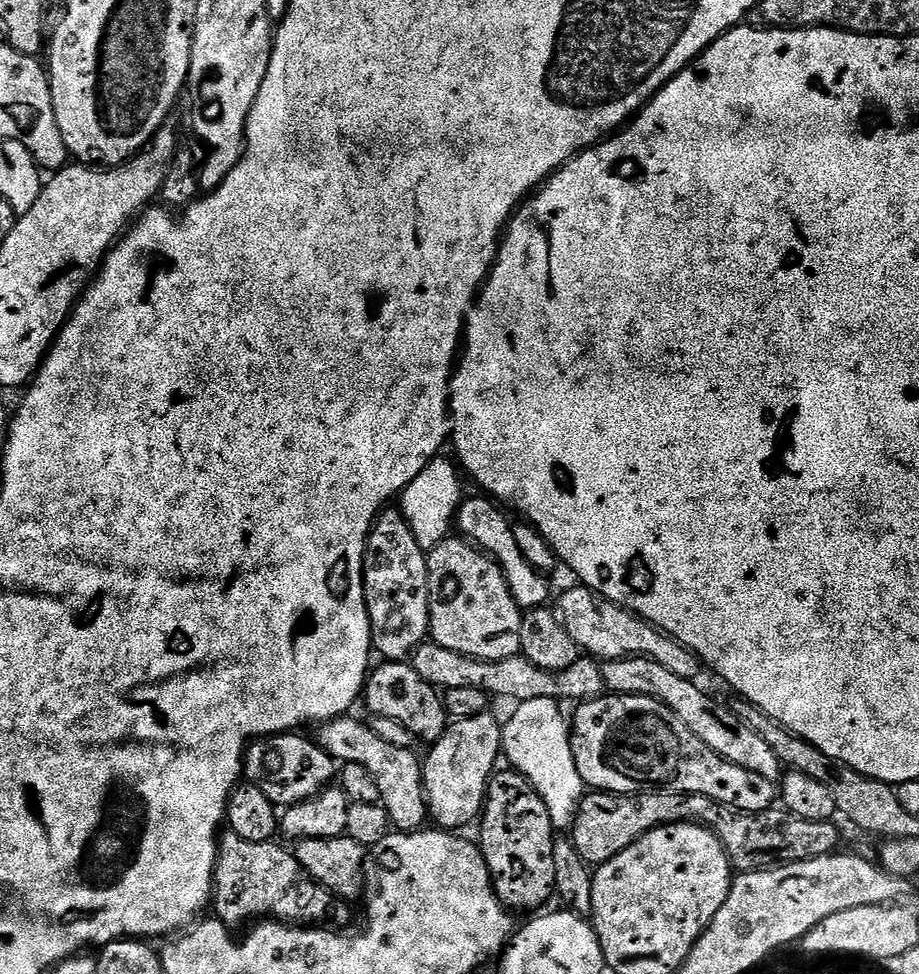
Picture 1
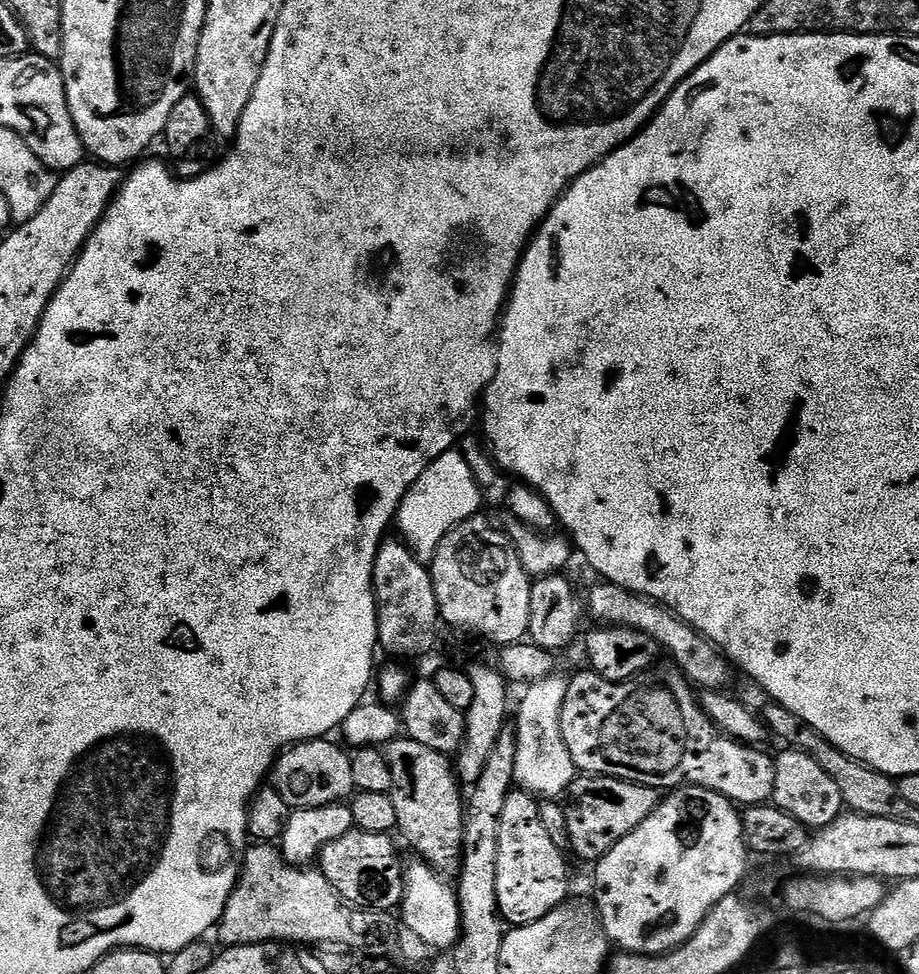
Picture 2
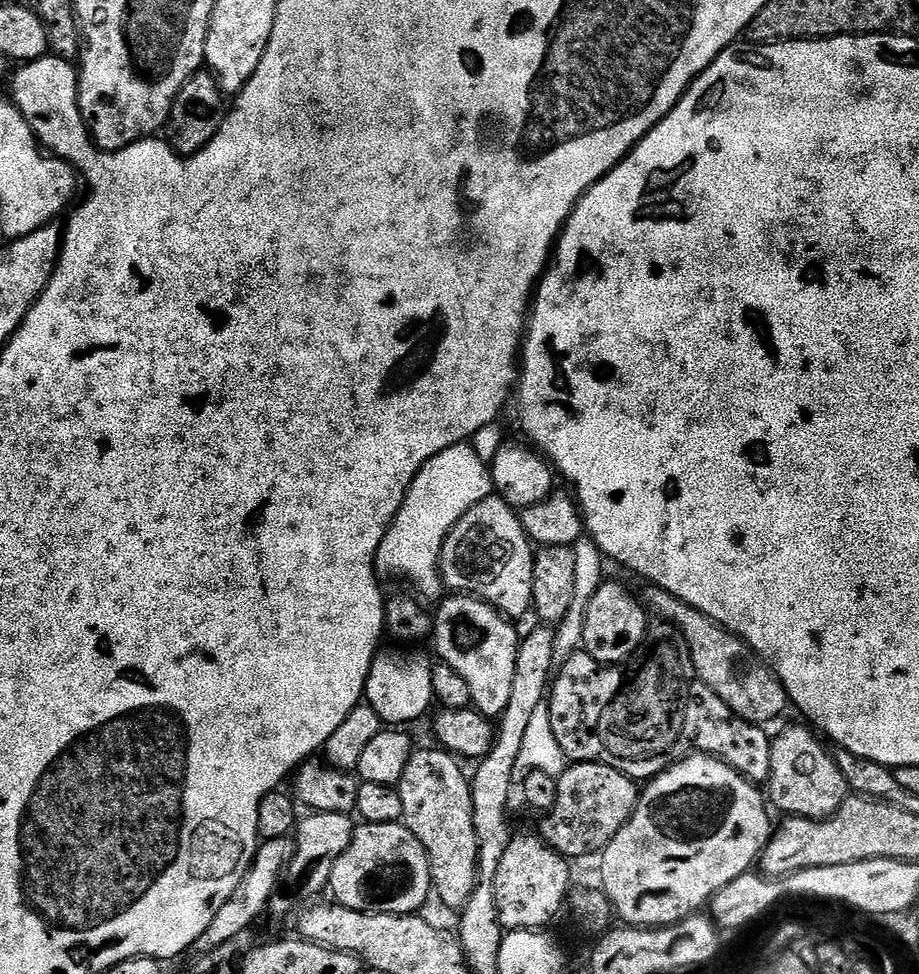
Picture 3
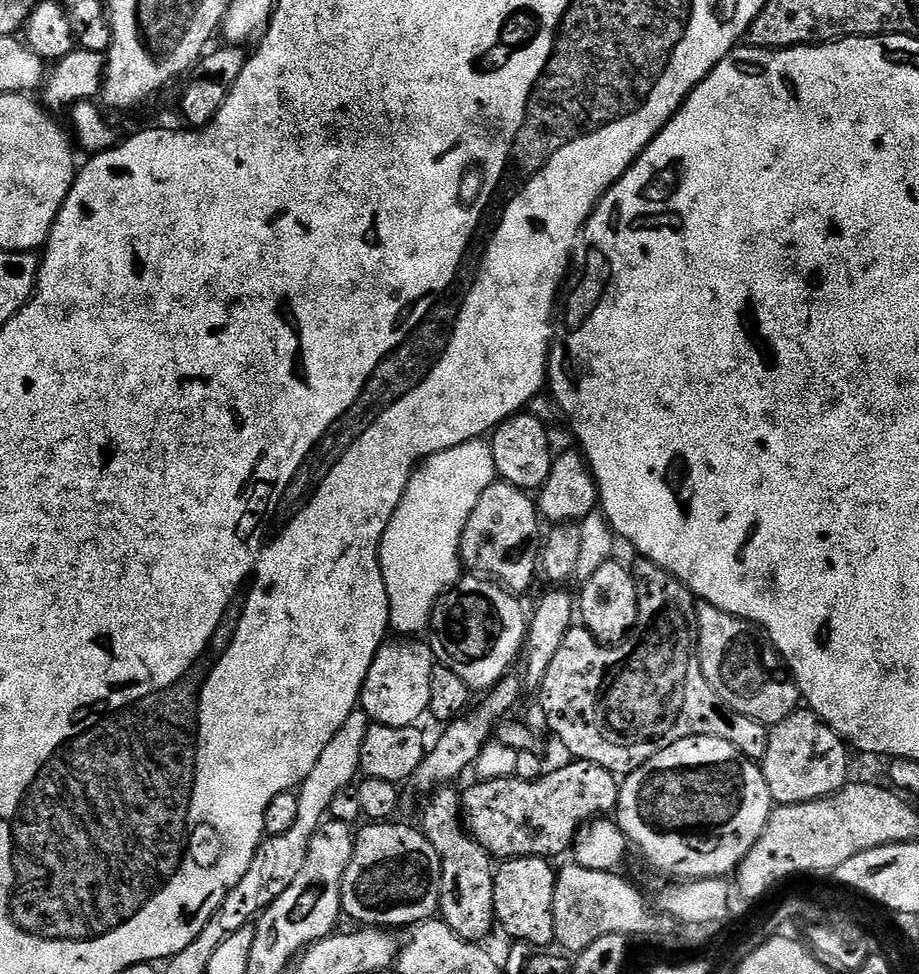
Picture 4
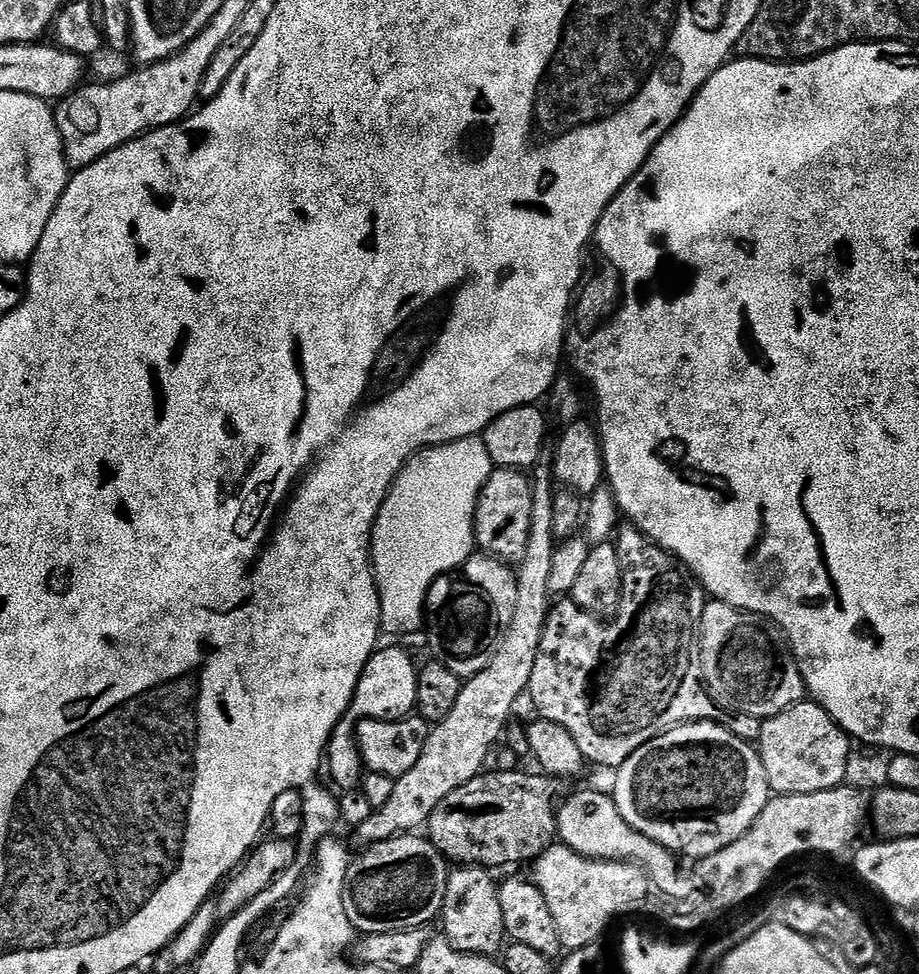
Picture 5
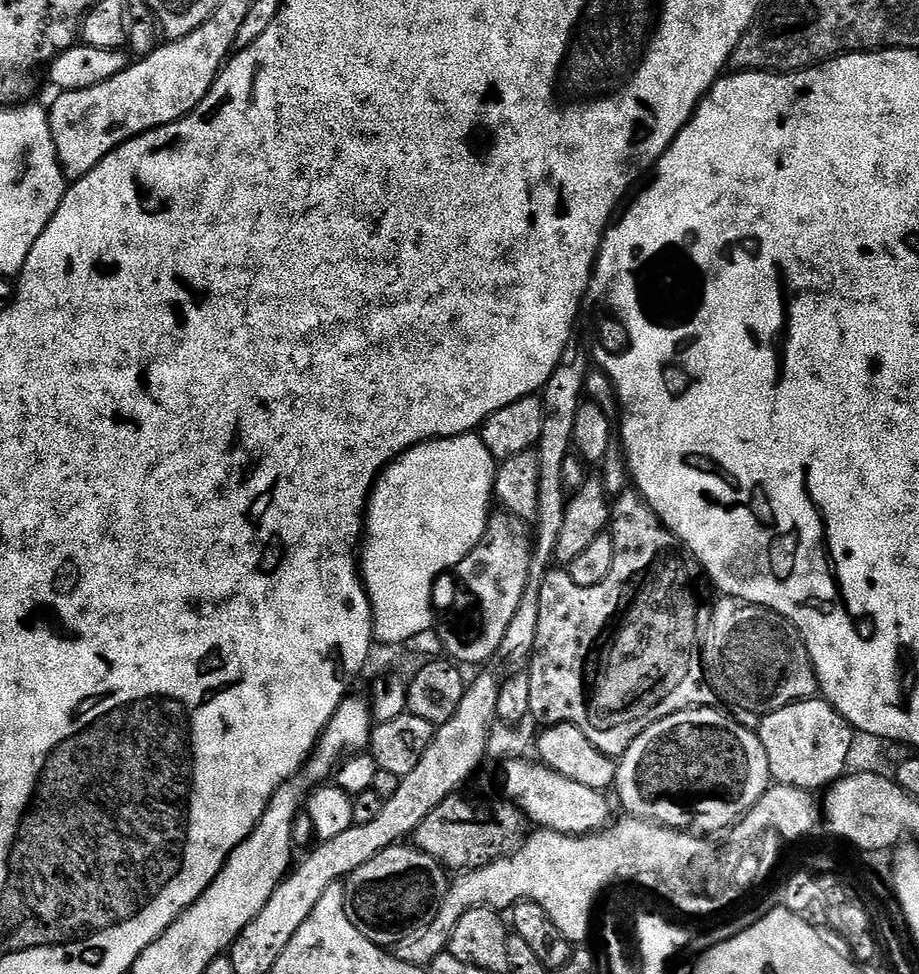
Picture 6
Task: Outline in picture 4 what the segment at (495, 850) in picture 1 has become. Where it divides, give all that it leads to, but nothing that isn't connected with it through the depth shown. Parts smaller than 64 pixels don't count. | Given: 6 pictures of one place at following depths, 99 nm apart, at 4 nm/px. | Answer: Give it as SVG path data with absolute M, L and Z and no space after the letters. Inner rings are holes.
M516 856L497 867L494 878L494 910L499 931L501 928L509 936L509 941L536 950L544 950L556 944L554 886L557 869L548 864L551 863L543 856Z

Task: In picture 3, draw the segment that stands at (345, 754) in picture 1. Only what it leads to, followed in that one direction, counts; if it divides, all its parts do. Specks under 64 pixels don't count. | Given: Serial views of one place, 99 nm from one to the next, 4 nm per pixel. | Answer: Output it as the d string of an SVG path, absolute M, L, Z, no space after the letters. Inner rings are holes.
M439 747L424 748L413 751L410 762L406 762L406 770L398 785L402 798L403 823L418 838L418 842L426 850L428 861L432 867L432 890L435 899L440 899L448 908L462 910L470 896L474 894L476 884L480 880L478 874L478 840L474 834L474 798L469 773L460 769L461 761L452 753Z

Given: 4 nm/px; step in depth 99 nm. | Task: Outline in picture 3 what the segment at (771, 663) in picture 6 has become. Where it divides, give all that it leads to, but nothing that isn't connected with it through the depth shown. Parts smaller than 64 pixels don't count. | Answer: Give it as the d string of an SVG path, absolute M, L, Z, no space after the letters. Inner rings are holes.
M655 586L645 587L642 603L653 617L674 624L680 629L681 636L688 644L694 662L694 670L726 706L736 716L752 724L768 726L789 707L790 701L780 681L772 669L749 648L745 640L740 640L733 632L728 632L720 624L715 624L706 614L694 610L686 602L674 598L666 590Z

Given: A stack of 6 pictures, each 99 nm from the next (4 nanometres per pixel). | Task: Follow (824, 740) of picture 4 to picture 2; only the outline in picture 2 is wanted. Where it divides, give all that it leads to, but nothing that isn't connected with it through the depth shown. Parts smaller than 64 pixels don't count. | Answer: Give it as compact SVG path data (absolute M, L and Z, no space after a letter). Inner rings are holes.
M792 746L779 757L775 757L774 763L774 794L771 803L781 808L786 814L793 816L798 822L802 822L809 830L819 830L830 826L845 811L842 792L838 790L838 784L808 752L802 752Z

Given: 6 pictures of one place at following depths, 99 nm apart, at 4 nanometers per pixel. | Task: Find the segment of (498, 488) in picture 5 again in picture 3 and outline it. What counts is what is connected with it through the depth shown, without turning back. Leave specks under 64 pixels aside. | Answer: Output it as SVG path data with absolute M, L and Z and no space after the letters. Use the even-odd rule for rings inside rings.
M495 494L482 498L478 506L470 506L466 514L450 530L444 540L440 555L440 579L443 587L452 594L475 596L484 600L509 620L519 621L519 616L532 612L532 591L534 590L534 562L536 552L520 521L520 512L510 507L502 497Z

